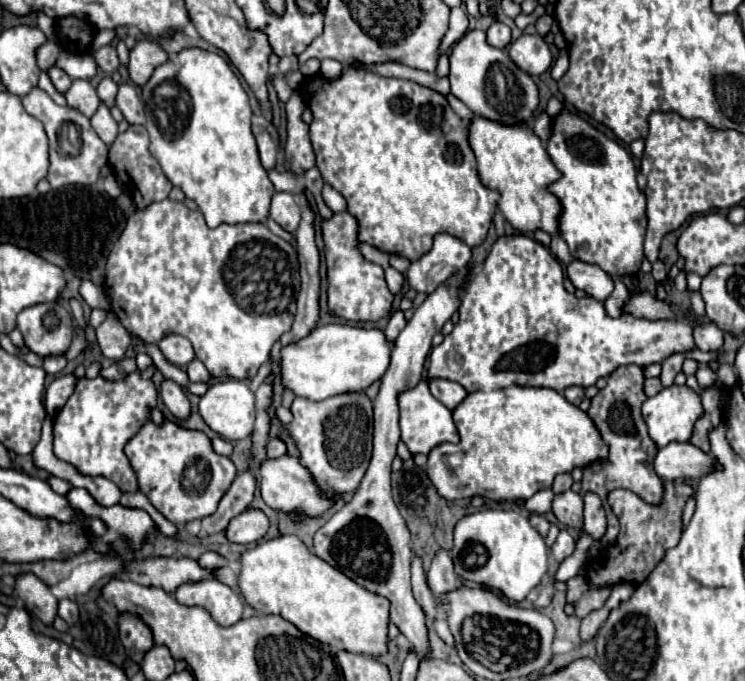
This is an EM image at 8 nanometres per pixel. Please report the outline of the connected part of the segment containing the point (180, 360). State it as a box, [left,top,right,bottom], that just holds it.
[157,335,195,367]

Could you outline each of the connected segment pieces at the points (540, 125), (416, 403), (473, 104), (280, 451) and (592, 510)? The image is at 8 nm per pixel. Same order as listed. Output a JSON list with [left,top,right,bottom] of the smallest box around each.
[[533,113,551,143],[399,381,459,455],[449,31,539,127],[267,439,285,457],[583,493,607,539]]

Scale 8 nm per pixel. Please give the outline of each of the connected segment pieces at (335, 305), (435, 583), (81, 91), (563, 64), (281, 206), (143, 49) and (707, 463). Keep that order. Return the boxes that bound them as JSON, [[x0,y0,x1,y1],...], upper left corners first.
[[321,211,393,321],[427,551,461,603],[65,81,99,117],[551,50,569,81],[269,193,301,233],[127,39,167,87],[653,443,715,481]]

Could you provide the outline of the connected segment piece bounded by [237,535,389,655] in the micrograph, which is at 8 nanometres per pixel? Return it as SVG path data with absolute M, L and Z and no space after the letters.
M281 535L243 551L237 583L247 605L255 611L281 615L301 633L321 643L363 655L387 653L387 599L369 593L341 571L335 571L295 535Z

